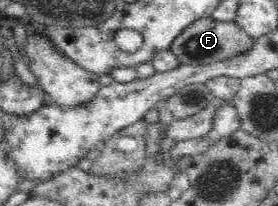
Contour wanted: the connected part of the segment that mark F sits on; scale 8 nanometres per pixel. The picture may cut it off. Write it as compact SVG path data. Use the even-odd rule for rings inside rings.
M203 18L195 21L189 28L185 28L173 40L170 51L177 55L181 64L209 64L241 56L245 50L251 50L253 44L255 39L252 39L237 23Z

